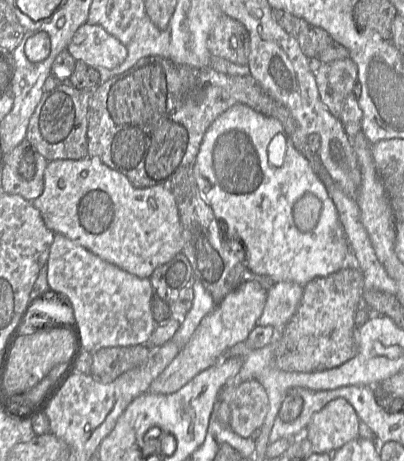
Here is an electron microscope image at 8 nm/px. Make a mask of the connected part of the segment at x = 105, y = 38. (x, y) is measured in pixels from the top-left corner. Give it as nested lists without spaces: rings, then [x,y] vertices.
[[[83,24],[66,49],[77,61],[93,68],[113,69],[121,65],[127,48],[99,25]]]

